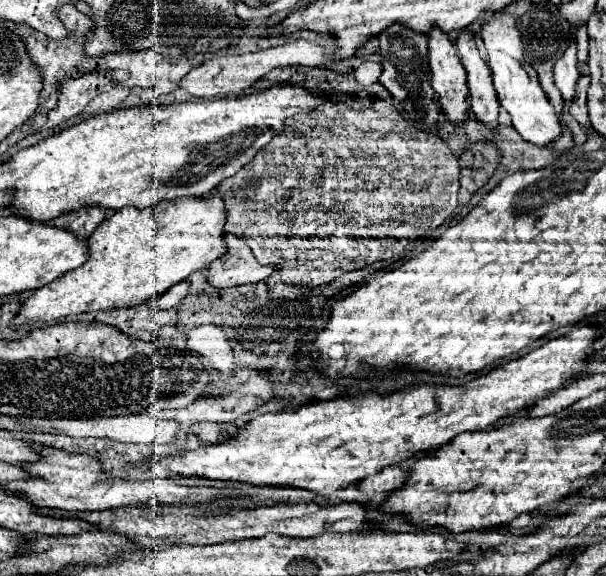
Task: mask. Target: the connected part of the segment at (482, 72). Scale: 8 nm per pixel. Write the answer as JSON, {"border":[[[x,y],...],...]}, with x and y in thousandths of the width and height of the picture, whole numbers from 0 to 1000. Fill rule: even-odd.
{"border":[[[769,49],[769,56],[752,56],[752,83],[772,125],[779,194],[802,222],[818,226],[825,181],[818,174],[818,156],[812,153],[812,132],[805,111],[792,101],[785,83],[785,66],[776,59],[776,49]]]}

